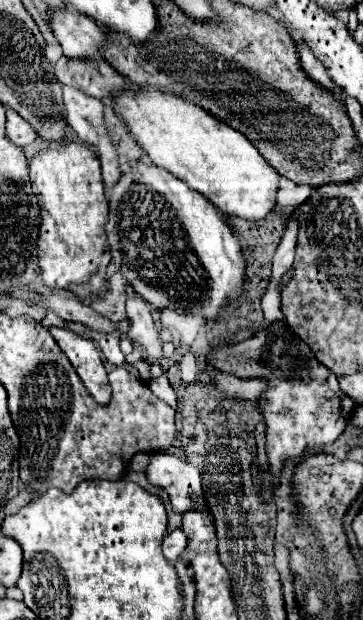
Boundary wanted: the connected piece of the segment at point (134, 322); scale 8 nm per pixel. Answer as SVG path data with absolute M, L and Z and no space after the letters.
M128 295L126 313L130 321L128 337L140 343L150 357L162 357L162 339L154 325L150 305L146 305L138 295Z

